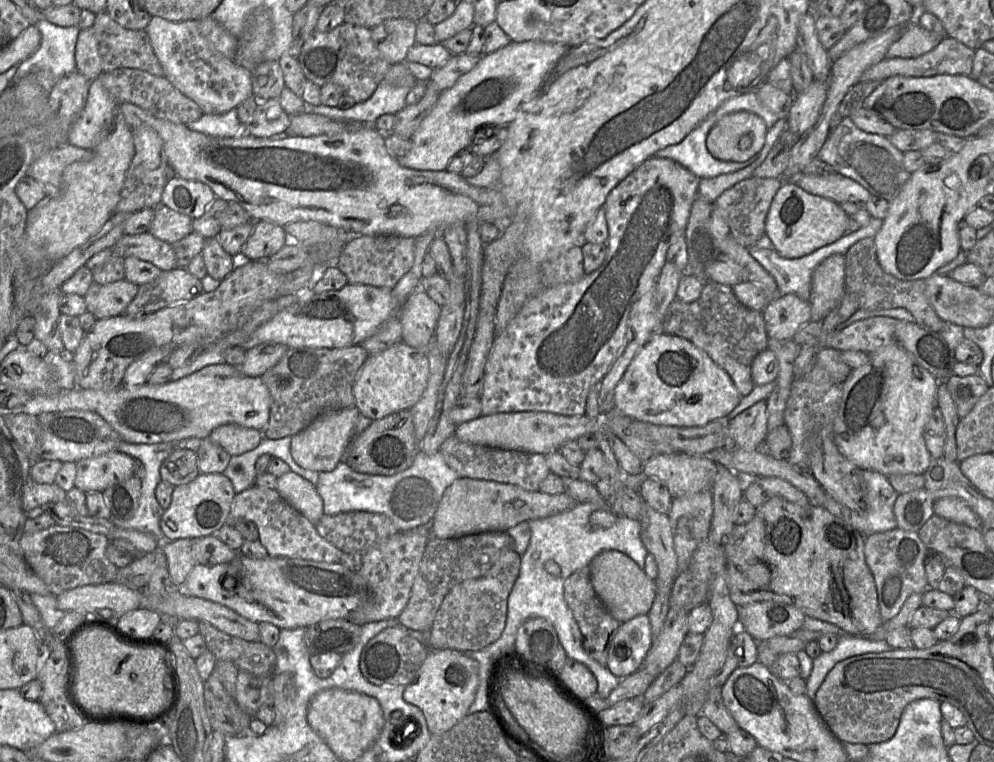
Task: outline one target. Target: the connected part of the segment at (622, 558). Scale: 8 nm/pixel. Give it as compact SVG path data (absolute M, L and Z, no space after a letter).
M604 550L589 563L589 576L595 593L605 608L618 622L625 622L637 615L647 614L656 596L655 580L649 578L645 571L626 554L617 550Z

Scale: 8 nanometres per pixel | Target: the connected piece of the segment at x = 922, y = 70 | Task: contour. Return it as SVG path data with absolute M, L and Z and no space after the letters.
M944 37L942 41L927 53L912 58L887 58L867 68L859 78L859 82L873 80L883 81L891 76L902 75L912 77L932 77L936 75L971 76L975 50L960 41Z

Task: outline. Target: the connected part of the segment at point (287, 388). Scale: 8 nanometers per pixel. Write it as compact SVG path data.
M361 345L344 348L289 348L278 363L261 375L271 396L271 408L263 437L281 439L293 436L307 428L315 418L327 410L340 410L355 406L353 385L369 353Z

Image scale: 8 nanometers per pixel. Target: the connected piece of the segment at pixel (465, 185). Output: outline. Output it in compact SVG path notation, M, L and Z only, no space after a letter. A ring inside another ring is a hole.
M129 102L118 103L118 111L122 114L125 122L131 128L149 126L159 134L164 142L164 150L169 165L172 167L176 176L207 184L213 190L217 198L226 200L228 202L233 201L239 203L254 221L267 220L283 227L294 222L316 221L322 224L333 226L340 230L344 230L346 232L357 233L360 235L395 235L409 238L416 238L430 231L435 231L438 233L438 235L442 235L443 230L451 224L456 222L466 223L468 220L474 218L477 218L479 223L493 223L499 229L500 234L502 233L501 230L511 223L510 208L508 207L502 193L498 188L474 187L470 185L460 174L450 173L446 170L414 170L401 166L397 159L388 154L384 142L385 134L380 132L373 124L365 124L364 126L352 131L343 131L341 133L331 135L323 134L309 137L286 135L283 137L261 138L251 136L247 133L242 133L236 137L222 138L209 136L201 132L190 130L185 124L173 123L165 119L157 118L146 110Z

